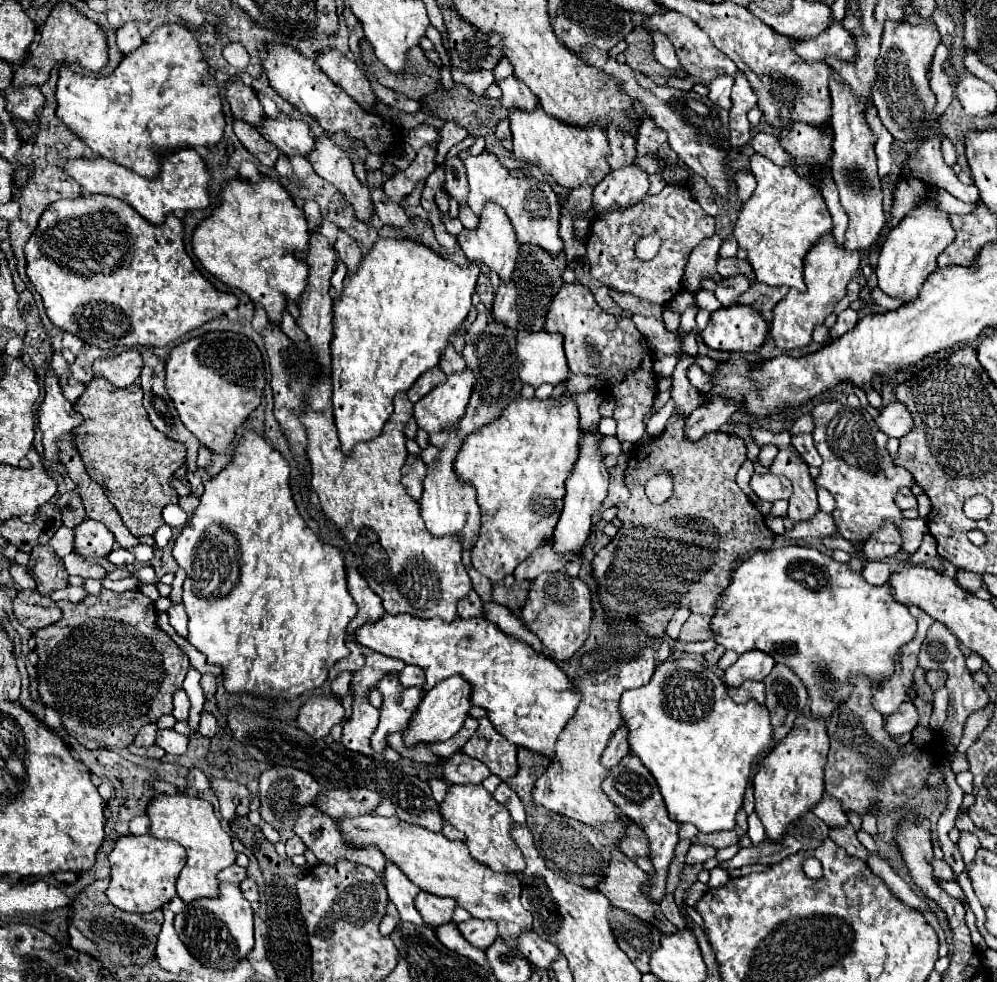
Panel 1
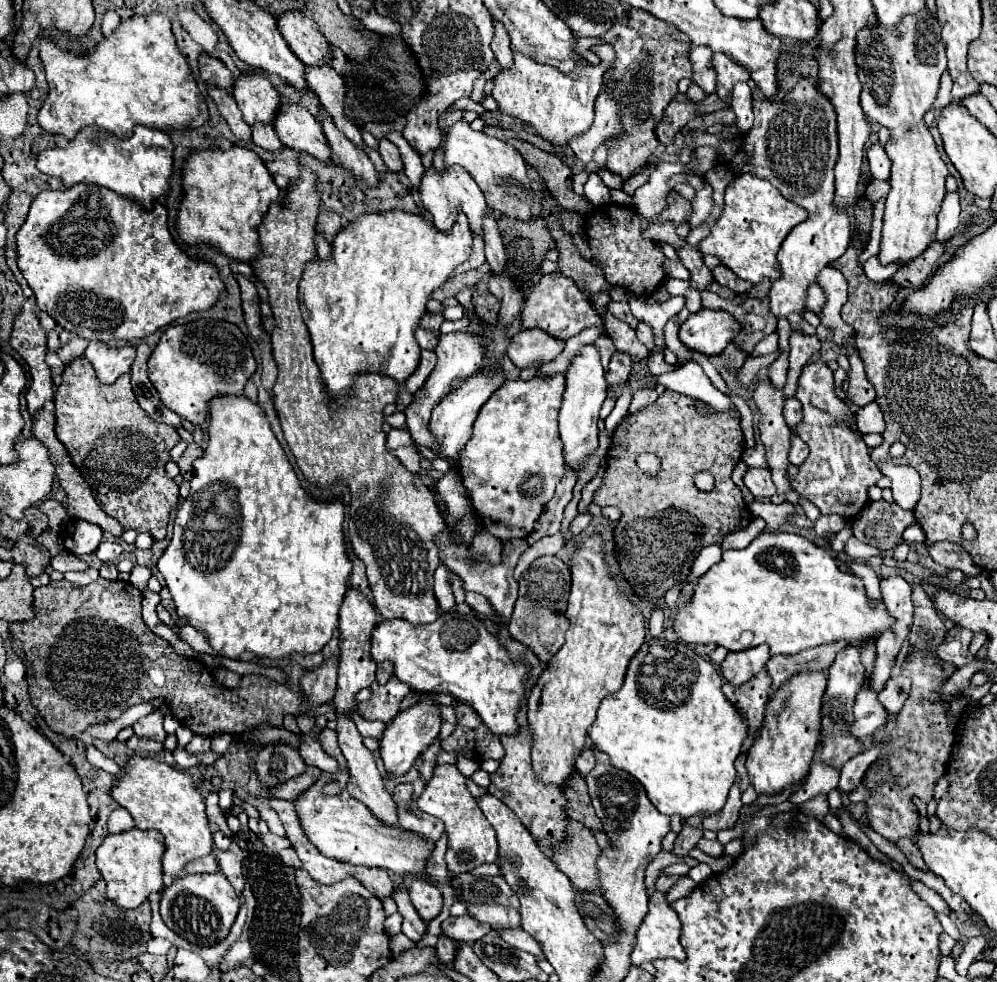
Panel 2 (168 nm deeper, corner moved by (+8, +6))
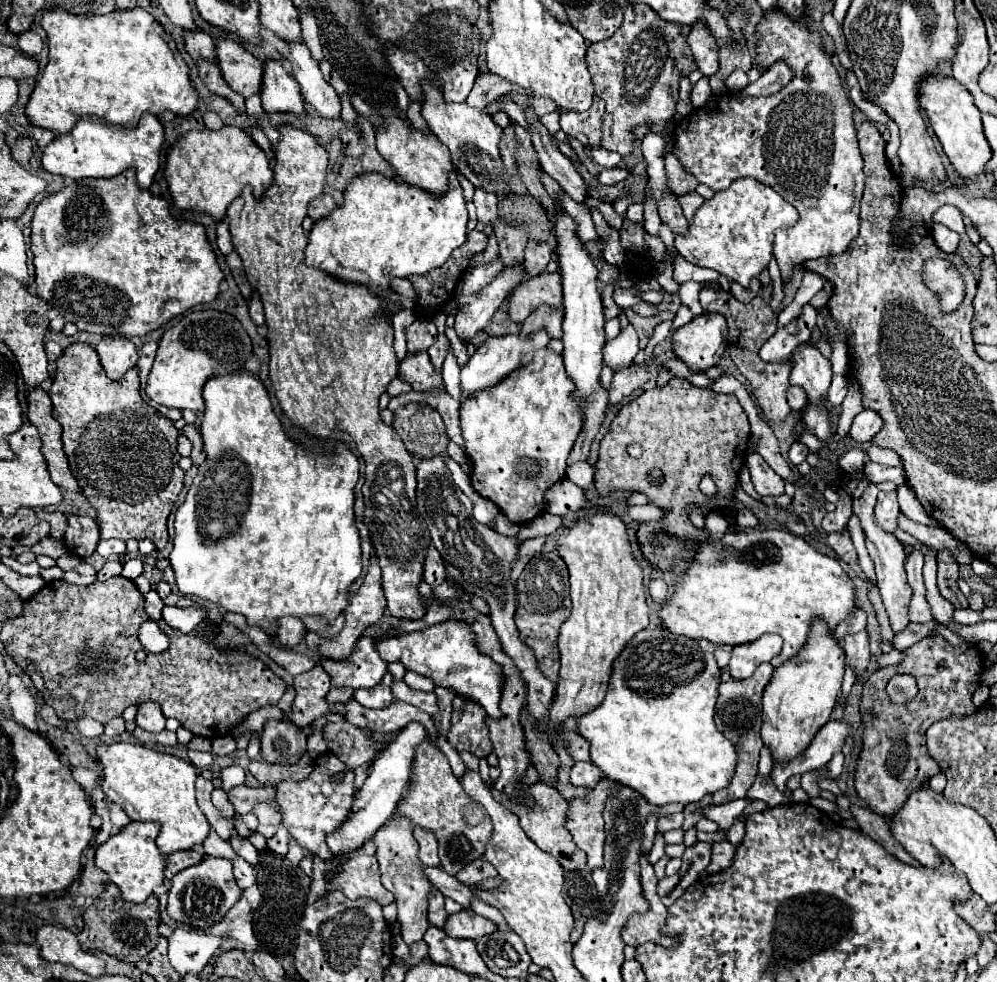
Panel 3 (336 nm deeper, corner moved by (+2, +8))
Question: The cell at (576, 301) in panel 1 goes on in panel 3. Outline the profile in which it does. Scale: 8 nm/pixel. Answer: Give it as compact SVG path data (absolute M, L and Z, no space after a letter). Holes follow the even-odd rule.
M540 273L520 283L510 293L508 315L512 321L522 323L542 303L562 307L562 281L560 273Z

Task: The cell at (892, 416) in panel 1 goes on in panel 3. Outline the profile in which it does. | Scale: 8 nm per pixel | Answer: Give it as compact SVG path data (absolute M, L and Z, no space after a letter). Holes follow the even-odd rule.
M864 409L862 413L856 415L852 429L850 429L850 437L852 441L856 441L858 445L866 445L872 441L872 437L882 429L882 419L878 413Z

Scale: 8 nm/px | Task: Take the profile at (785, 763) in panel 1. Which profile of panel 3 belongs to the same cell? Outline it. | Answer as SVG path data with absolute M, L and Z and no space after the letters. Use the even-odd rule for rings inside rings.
M814 619L806 647L802 647L794 659L788 659L786 663L774 667L770 685L766 685L766 691L762 695L762 741L772 751L774 761L786 763L794 759L808 747L816 731L830 721L840 693L844 667L846 659L842 645L834 639L824 619Z

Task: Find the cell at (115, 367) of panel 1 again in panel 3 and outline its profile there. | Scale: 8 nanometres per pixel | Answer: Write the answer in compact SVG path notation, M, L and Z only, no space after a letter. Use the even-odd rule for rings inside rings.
M104 339L96 345L100 363L110 379L120 379L138 361L138 349L130 339Z

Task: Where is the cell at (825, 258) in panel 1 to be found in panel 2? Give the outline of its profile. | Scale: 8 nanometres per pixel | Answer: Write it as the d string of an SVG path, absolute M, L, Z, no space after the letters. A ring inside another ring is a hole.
M800 81L782 101L754 101L754 127L748 133L736 135L732 141L724 141L718 145L718 151L722 153L722 161L730 165L736 173L756 173L758 177L768 179L784 197L804 207L810 217L796 225L786 241L782 243L778 251L778 265L782 269L782 277L772 283L772 289L768 293L770 297L770 311L776 317L786 317L788 313L800 313L806 311L806 297L808 287L818 281L818 273L842 257L850 245L852 239L852 223L848 213L838 213L832 205L834 199L834 165L838 157L838 133L836 133L836 113L834 107L826 97L822 97L810 81Z

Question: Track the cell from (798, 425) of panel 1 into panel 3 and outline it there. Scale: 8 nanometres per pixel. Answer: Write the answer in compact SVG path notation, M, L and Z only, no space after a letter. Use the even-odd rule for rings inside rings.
M790 387L790 391L788 391L788 405L790 405L790 409L792 411L800 411L802 409L802 405L806 403L806 395L802 395L802 389L800 387Z

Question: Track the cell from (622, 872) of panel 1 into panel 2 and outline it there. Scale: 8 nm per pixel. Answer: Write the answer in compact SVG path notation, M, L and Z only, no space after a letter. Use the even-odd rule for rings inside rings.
M570 819L568 823L568 843L554 847L554 863L568 875L574 887L582 891L600 891L600 877L596 861L600 859L600 845L594 833L582 823Z

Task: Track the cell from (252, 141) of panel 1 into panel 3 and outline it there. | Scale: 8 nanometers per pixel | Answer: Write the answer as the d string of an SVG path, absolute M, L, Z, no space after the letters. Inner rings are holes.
M198 61L198 75L200 79L206 83L206 87L216 93L216 95L222 95L226 97L238 111L246 111L244 107L244 97L240 97L236 91L230 89L230 85L224 81L220 69L216 63L210 63L210 61Z

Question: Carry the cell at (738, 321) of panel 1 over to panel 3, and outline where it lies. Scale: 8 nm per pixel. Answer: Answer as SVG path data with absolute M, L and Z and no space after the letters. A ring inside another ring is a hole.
M702 313L680 327L672 337L672 351L690 371L704 373L718 365L726 349L726 319L716 313Z

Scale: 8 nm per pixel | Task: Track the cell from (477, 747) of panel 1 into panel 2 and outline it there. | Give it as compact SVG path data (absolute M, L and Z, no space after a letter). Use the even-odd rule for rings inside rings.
M454 703L458 715L456 731L442 741L444 751L460 753L468 759L504 759L504 749L500 737L494 735L478 717L478 713L466 703Z

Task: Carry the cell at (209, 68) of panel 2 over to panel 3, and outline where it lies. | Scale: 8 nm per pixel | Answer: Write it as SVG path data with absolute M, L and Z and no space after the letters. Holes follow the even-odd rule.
M184 31L184 47L190 53L190 57L194 61L214 61L216 63L216 55L214 55L214 39L206 33L206 31Z

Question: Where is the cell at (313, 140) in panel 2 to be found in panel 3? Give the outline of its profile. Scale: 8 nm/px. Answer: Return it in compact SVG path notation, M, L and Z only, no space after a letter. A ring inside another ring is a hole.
M268 59L262 65L264 65L264 73L262 73L260 97L264 111L268 113L292 111L300 117L306 117L300 87L292 79L292 75L284 69L284 65L276 59Z

